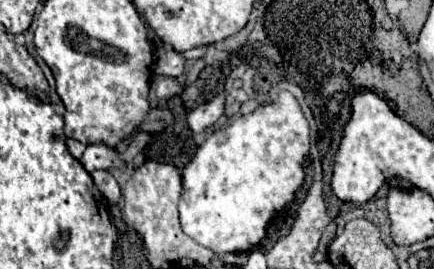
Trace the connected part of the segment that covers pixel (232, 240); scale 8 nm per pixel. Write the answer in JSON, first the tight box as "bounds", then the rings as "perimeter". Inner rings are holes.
{"bounds":[180,91,310,253],"perimeter":[[[280,91],[274,101],[260,103],[252,113],[234,119],[228,127],[214,131],[196,151],[192,161],[182,169],[182,197],[180,197],[180,225],[182,231],[196,243],[216,251],[242,253],[258,245],[270,221],[284,213],[296,199],[306,171],[304,161],[310,151],[310,125],[298,105],[298,101],[288,93]]]}

